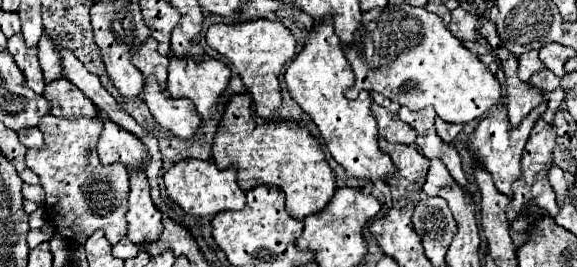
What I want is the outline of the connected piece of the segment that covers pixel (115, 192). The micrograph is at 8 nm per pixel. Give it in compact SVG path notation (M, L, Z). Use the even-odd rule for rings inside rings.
M43 116L39 122L43 132L43 148L29 148L25 164L39 178L45 190L47 218L55 226L55 234L69 244L85 244L95 232L103 230L105 238L115 244L127 234L127 198L129 198L129 174L121 162L103 166L97 156L97 138L101 134L101 120L77 120L69 122L57 116Z

